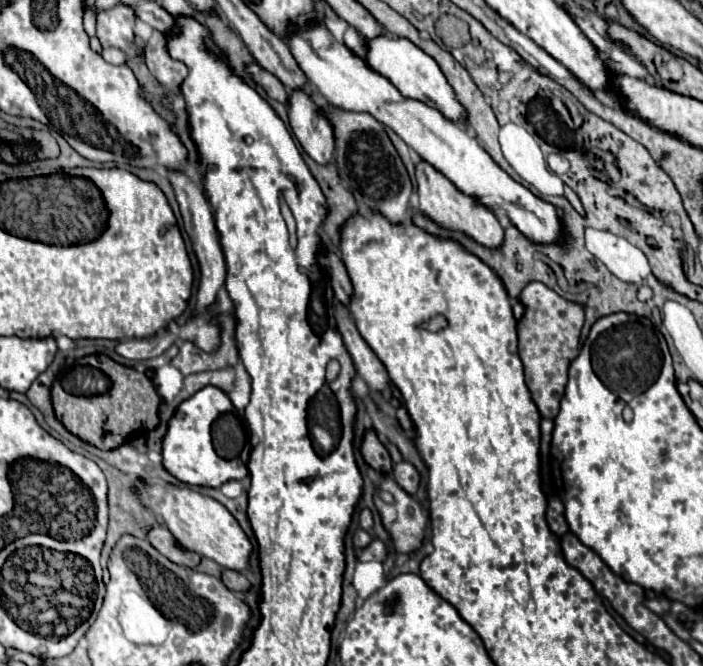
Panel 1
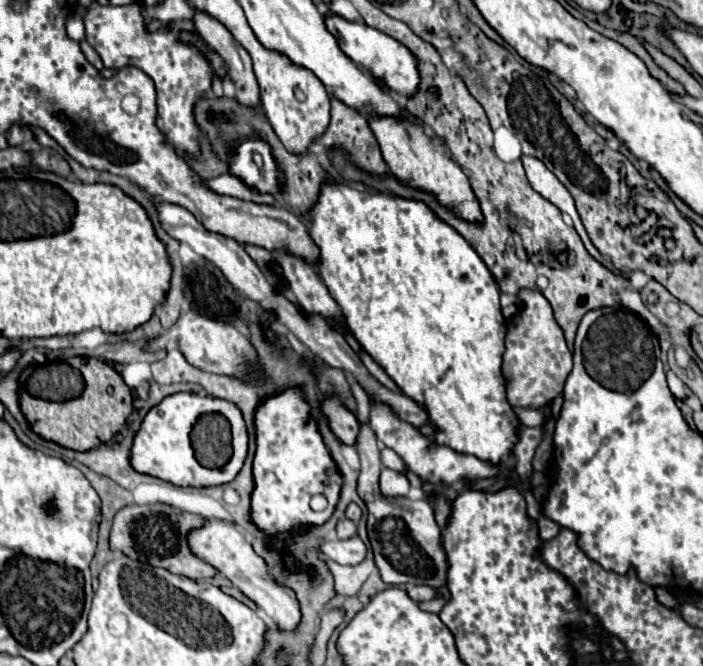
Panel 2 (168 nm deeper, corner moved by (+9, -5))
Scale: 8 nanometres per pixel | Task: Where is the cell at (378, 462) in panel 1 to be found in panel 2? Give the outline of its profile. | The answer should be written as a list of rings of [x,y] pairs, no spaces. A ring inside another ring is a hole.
[[[338,398],[326,400],[322,404],[322,412],[328,416],[330,428],[338,436],[338,440],[348,446],[354,446],[360,434],[360,422],[356,420],[356,416],[350,410],[346,410]]]

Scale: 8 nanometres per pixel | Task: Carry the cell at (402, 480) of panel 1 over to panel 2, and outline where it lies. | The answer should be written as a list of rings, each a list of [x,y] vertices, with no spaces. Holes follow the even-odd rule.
[[[384,468],[380,474],[380,490],[384,496],[406,496],[410,488],[410,482],[406,474]]]

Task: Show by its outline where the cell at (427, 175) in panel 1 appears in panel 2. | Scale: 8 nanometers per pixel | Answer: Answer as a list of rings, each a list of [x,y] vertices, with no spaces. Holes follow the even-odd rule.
[[[368,118],[368,124],[380,142],[380,150],[390,172],[402,184],[432,194],[436,202],[440,202],[440,206],[456,214],[456,218],[464,218],[464,222],[484,222],[480,204],[472,194],[468,178],[452,160],[452,154],[438,136],[434,136],[430,130],[426,132],[426,128],[422,124],[416,124],[412,118],[404,122],[398,122],[394,118]]]

